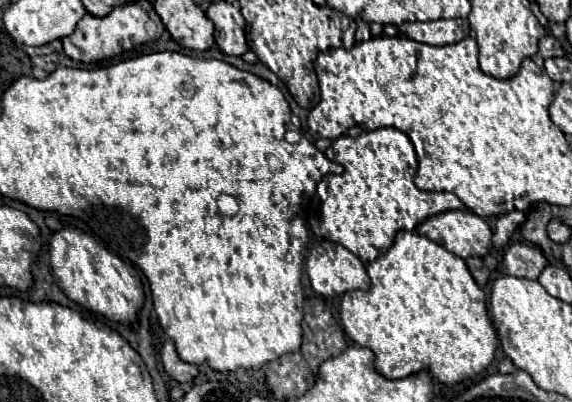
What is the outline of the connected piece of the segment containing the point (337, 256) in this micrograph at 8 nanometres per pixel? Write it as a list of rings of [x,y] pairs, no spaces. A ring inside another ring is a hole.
[[[323,238],[315,240],[309,248],[307,274],[309,274],[313,290],[321,296],[337,296],[349,290],[367,290],[371,286],[371,280],[367,276],[363,262],[355,254],[351,254],[345,246],[335,244],[331,240],[323,240]]]

